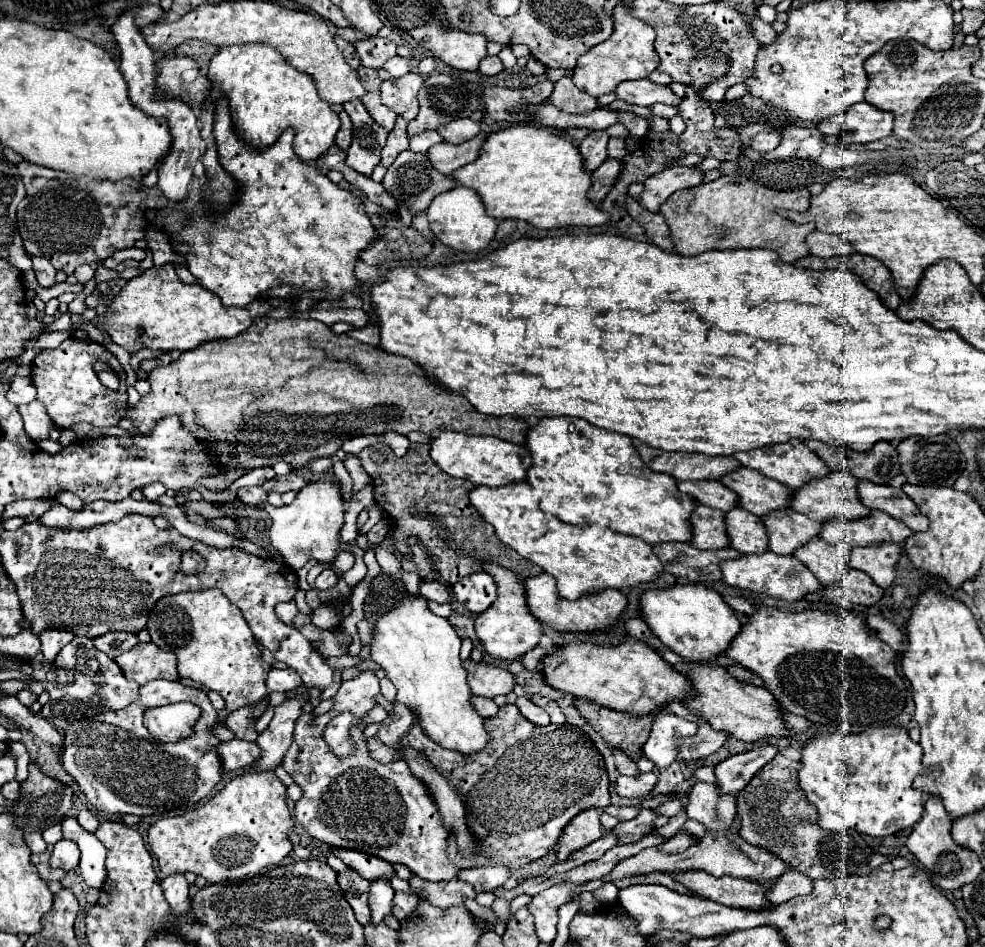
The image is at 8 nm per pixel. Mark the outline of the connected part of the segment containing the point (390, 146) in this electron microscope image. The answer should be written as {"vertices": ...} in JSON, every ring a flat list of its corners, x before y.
{"vertices":[[402,117,396,119,396,125,394,125,394,129,390,131,388,141,386,141,384,149,382,149,382,161,380,161,382,167,390,167,390,165,394,163,394,159,398,157,398,153,408,149,408,133,406,133,406,125,408,125,408,123,406,123]]}

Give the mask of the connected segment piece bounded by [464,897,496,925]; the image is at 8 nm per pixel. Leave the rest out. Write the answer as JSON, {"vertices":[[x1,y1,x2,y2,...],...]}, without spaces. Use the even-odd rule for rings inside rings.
{"vertices":[[468,897,468,901,464,903,468,909,472,909,472,913,478,917,478,919,482,919,482,921,488,921,490,925,496,925,496,913,490,909,490,907,482,907,482,905,478,905,472,897]]}

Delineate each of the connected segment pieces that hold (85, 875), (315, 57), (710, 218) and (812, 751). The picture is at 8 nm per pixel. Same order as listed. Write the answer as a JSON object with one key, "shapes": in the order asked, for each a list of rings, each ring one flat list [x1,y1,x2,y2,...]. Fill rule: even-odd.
{"shapes":[[[74,817,62,819,62,835,64,835,64,839,74,841,78,845,78,849,82,851,78,871,80,871,82,879,86,881,86,885,100,889,106,879,106,865,104,865,106,849,104,849,104,845,94,837,94,833,88,833,86,829,82,829]],[[224,1,218,5,200,5,192,13,174,23,152,23,140,29,142,37,156,53,170,53,186,41,202,41,216,47,240,45,240,43,268,43,298,71,310,75,318,87,318,93,328,103,346,103,360,99,366,91,356,71,344,61,342,53,334,45,334,35,324,21,304,13,290,11,270,1]],[[722,175,712,183,676,191,672,197,668,197,668,201,664,201,664,205,660,205,660,213,664,215,670,227,674,249,680,255,698,255,710,249,764,247,776,251,782,261,794,263,796,259,808,255,804,237,810,231,798,231,800,225,780,217,774,209,782,207,782,209,806,211,808,199,810,193,806,189,776,191,740,175,732,175,732,177]],[[868,727,858,735,838,735,826,733,812,739,802,749,802,769,798,771,800,787,808,801,818,809,818,825,828,831,858,831,870,837,888,837,916,825,924,813,922,793,912,789,918,775,924,775,920,763,922,747,912,743,908,731,902,727]]]}

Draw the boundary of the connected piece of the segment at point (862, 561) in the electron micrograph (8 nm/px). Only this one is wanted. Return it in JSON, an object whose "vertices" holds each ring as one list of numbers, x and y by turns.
{"vertices":[[894,543,854,547,850,567,868,573,878,587,888,589,896,579,896,563,900,555,902,555,902,549,900,545,894,545]]}

